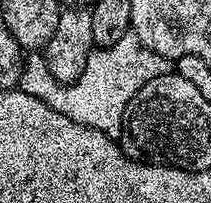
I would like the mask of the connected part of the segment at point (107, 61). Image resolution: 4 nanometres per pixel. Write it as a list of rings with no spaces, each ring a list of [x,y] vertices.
[[[129,30],[122,38],[118,38],[118,42],[114,42],[114,46],[93,50],[88,56],[86,70],[82,70],[82,74],[72,84],[59,84],[54,74],[50,74],[43,55],[36,50],[29,51],[24,56],[24,69],[18,88],[19,91],[46,102],[50,110],[66,114],[66,118],[82,126],[116,138],[120,135],[120,127],[124,125],[124,111],[138,90],[142,90],[146,82],[154,82],[154,78],[165,76],[169,70],[168,57],[147,48],[136,37],[136,33]]]

